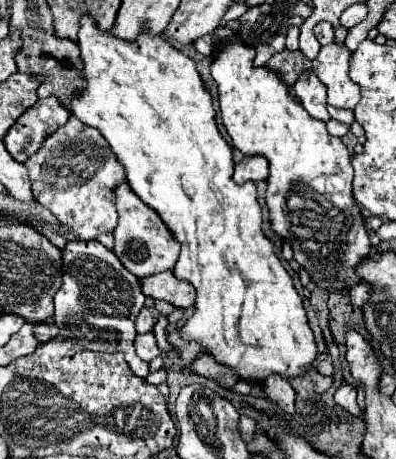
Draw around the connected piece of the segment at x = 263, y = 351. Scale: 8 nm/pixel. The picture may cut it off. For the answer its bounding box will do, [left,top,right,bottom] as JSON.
[70,16,318,386]

